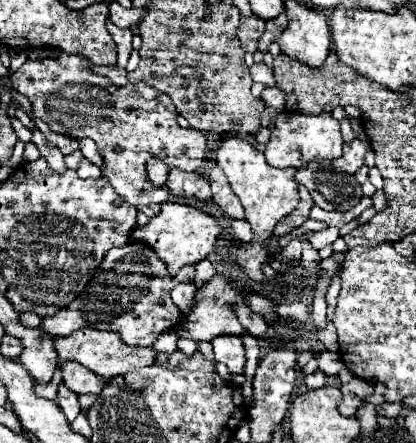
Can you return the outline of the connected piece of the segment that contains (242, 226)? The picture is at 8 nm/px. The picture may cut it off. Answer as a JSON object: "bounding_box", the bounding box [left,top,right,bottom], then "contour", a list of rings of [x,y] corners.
{"bounding_box":[232,221,252,243],"contour":[[[232,221],[232,231],[234,231],[234,235],[240,239],[240,241],[244,241],[244,243],[248,243],[248,241],[252,241],[252,229],[250,229],[250,223],[248,221]]]}

